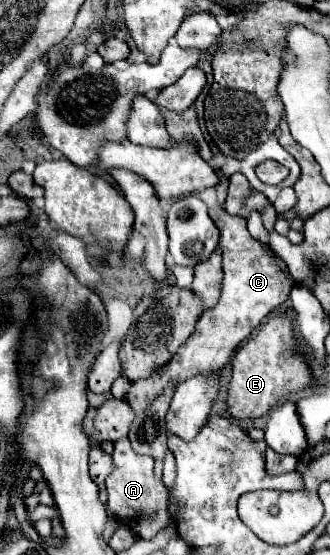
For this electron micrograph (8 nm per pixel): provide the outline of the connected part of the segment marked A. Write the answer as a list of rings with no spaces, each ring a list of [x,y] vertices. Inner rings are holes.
[[[125,437],[125,439],[115,441],[113,463],[115,463],[115,469],[105,481],[105,487],[109,493],[107,505],[109,505],[111,513],[121,523],[129,525],[131,531],[135,533],[135,537],[139,537],[139,539],[155,537],[157,531],[161,531],[171,521],[171,517],[167,513],[167,489],[163,485],[163,481],[153,477],[153,459],[133,453],[129,439]]]

